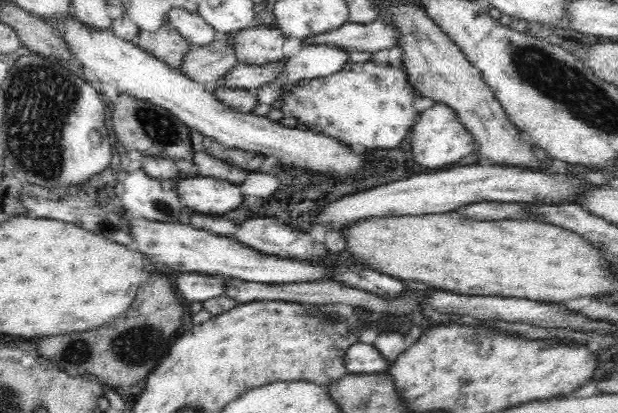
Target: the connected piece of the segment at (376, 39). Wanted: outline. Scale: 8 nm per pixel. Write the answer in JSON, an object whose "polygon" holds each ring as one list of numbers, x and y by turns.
{"polygon":[[382,19,360,25,346,21,340,28,300,39,304,45,334,45,346,52,378,52,396,46,396,29]]}

